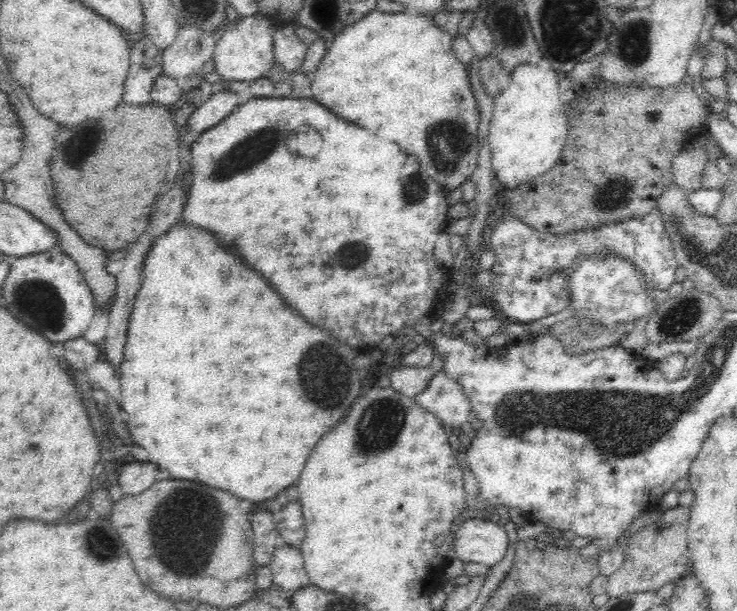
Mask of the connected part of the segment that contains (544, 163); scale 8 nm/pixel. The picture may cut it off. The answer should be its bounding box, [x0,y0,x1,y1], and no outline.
[488,64,569,191]

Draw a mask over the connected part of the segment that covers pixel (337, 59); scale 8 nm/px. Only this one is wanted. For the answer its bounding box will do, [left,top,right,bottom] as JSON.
[310,10,480,192]

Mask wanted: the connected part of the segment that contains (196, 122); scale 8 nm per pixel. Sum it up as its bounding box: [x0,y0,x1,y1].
[189,89,239,134]

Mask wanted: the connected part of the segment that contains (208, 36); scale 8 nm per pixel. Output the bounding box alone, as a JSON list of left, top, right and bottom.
[163,23,218,79]

